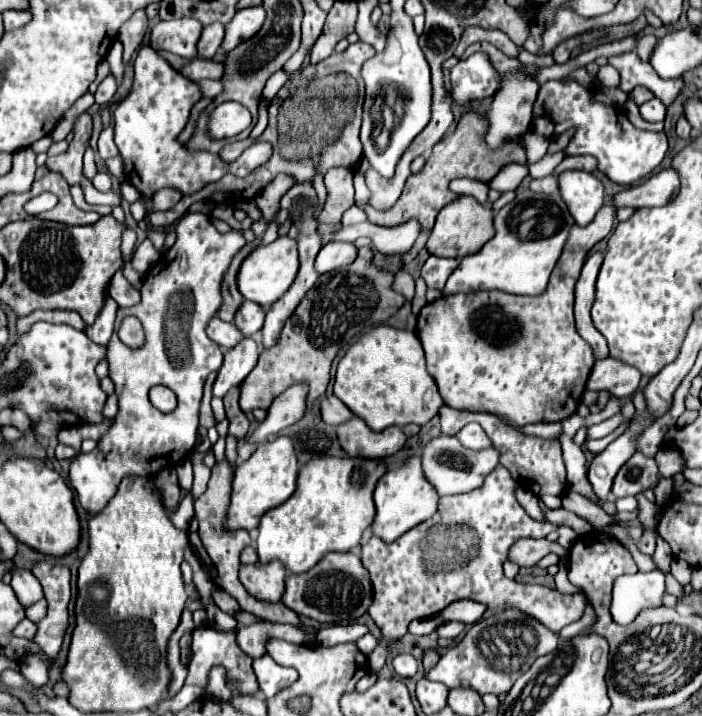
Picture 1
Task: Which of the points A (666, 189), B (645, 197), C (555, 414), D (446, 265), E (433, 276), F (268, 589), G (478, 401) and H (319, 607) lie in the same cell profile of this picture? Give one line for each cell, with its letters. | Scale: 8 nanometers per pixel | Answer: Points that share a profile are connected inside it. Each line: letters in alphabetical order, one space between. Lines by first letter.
A B
C G
D E
F
H

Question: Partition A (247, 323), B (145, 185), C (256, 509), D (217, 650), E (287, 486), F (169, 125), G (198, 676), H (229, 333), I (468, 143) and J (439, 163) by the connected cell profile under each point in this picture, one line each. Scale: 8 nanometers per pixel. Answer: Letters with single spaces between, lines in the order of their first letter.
A
B F
C E
D G
H
I J

